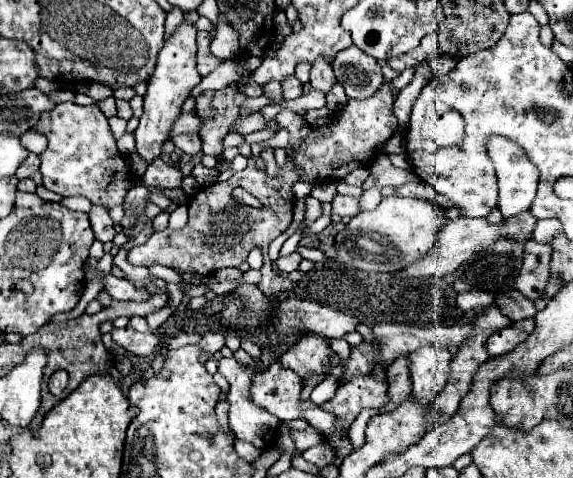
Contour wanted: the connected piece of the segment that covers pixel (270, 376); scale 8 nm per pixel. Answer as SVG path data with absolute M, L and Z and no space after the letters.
M279 362L271 364L271 368L259 376L253 378L253 384L251 384L251 400L265 408L267 412L271 412L273 416L277 416L279 420L295 420L295 418L305 418L315 430L319 430L321 434L333 434L337 430L337 420L333 414L325 412L321 406L315 406L313 402L303 402L299 400L299 394L301 394L301 380L299 376L289 370L289 368L283 368Z

